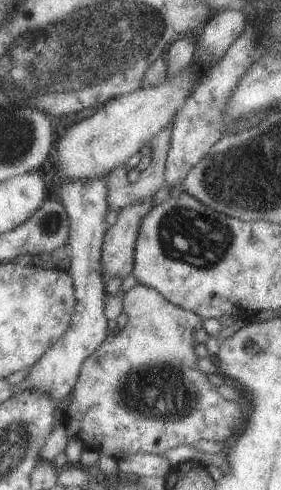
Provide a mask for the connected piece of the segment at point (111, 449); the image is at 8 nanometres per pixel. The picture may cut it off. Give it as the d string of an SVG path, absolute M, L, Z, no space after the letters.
M143 285L128 286L123 290L122 295L122 311L127 316L127 323L123 329L113 334L112 338L106 339L104 343L101 343L97 349L95 349L81 365L76 383L71 391L71 401L67 403L65 411L67 411L67 419L65 419L65 431L69 438L76 439L81 442L83 446L91 448L97 453L107 455L115 460L120 458L126 458L127 455L146 454L158 456L159 453L171 447L177 447L179 445L191 445L195 441L215 441L225 442L232 437L235 433L235 429L239 429L243 425L243 419L245 419L245 411L239 403L233 403L233 401L225 401L217 391L215 387L208 381L208 376L205 373L201 373L196 367L196 361L198 359L195 355L195 343L193 343L193 331L197 327L201 326L202 319L195 313L176 307L171 303L168 303L157 291L147 289Z

